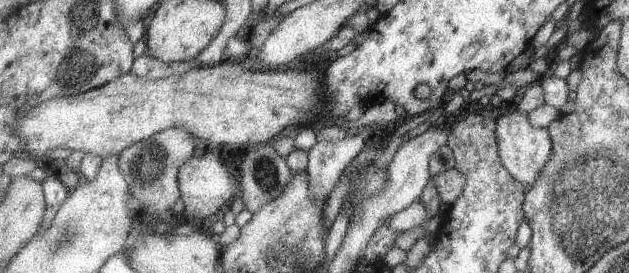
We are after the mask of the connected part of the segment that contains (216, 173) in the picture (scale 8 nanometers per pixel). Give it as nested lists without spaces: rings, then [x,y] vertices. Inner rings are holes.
[[[206,147],[205,155],[193,157],[182,165],[178,175],[183,201],[189,205],[189,213],[203,213],[205,219],[217,212],[224,212],[231,204],[229,199],[240,190],[237,188],[236,178],[229,173],[221,157],[215,153],[207,153],[207,151],[209,149]]]

